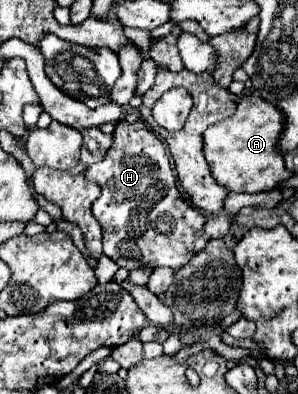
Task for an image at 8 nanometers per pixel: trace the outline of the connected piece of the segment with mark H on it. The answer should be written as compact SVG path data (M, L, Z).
M137 119L135 123L127 121L117 123L113 137L115 137L113 147L107 151L105 159L91 165L85 173L87 179L99 183L101 187L101 197L93 203L91 209L97 223L103 227L103 253L111 257L119 267L125 267L129 271L139 269L143 265L149 265L151 269L155 267L181 269L209 241L207 235L203 233L205 215L181 197L175 185L175 175L171 171L165 145L157 139L157 135L149 129L149 125L143 119Z

